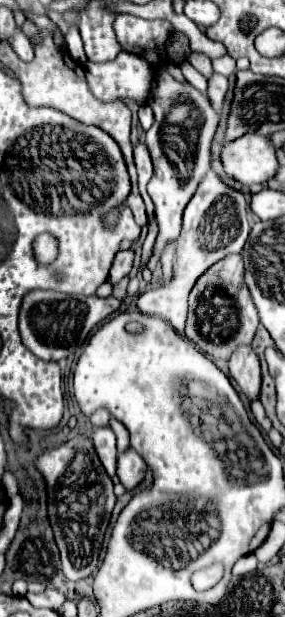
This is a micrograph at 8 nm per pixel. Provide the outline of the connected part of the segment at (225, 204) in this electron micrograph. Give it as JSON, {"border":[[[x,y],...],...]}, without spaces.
{"border":[[[209,170],[207,176],[199,182],[197,192],[189,200],[185,212],[183,212],[183,232],[177,240],[177,260],[175,260],[175,278],[161,286],[153,288],[137,298],[137,308],[143,314],[149,316],[159,316],[167,320],[179,334],[185,328],[185,318],[187,318],[187,296],[195,284],[195,280],[211,266],[215,260],[221,260],[221,256],[241,252],[249,232],[251,224],[247,220],[247,206],[249,202],[245,200],[243,192],[227,186],[221,182],[221,178]]]}

